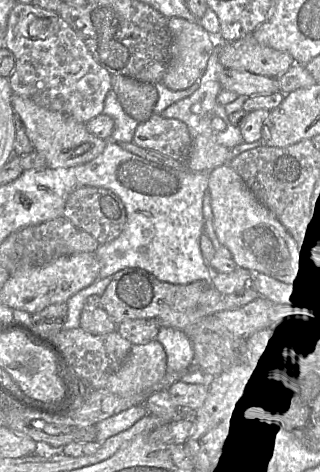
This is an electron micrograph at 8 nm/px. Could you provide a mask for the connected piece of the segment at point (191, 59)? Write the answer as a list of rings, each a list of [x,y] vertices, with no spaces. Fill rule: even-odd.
[[[172,17],[168,20],[172,34],[170,59],[161,82],[169,89],[184,90],[193,85],[204,74],[209,57],[217,46],[217,39],[209,34],[199,23]]]

